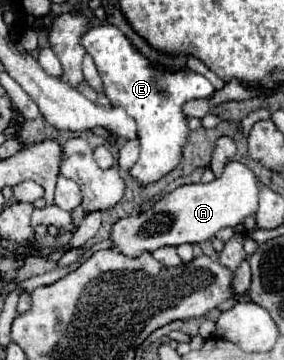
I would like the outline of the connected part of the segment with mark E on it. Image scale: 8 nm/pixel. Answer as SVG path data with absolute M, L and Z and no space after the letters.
M117 26L91 28L83 38L85 50L95 60L99 76L105 84L105 94L113 106L121 106L129 116L135 118L139 130L141 154L137 164L129 170L139 186L149 186L177 168L183 158L183 146L189 136L189 122L183 114L183 104L195 98L207 98L215 92L211 82L189 68L185 70L163 70L153 66Z

